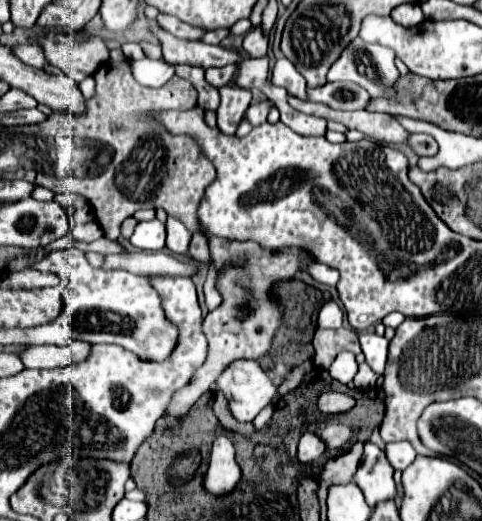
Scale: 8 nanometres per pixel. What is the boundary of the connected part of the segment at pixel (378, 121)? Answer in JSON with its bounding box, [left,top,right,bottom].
[288,96,410,144]

